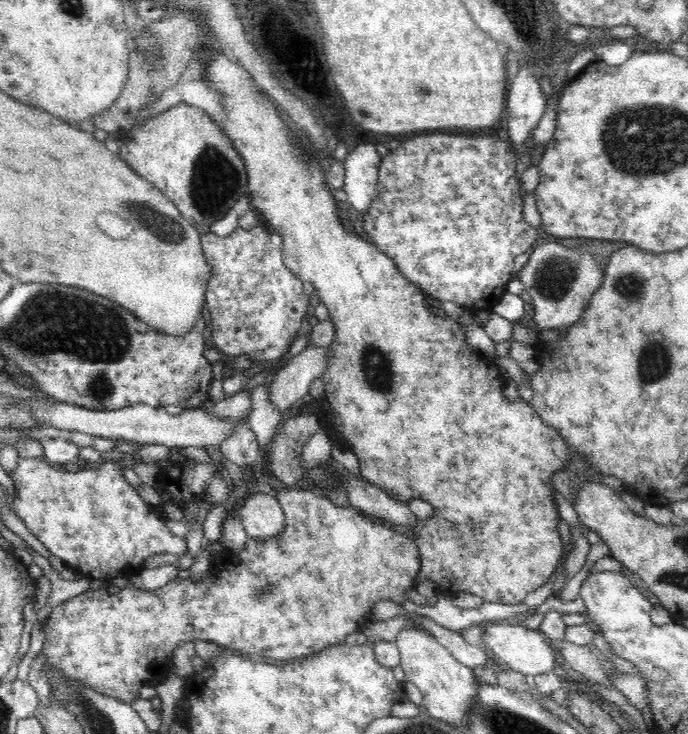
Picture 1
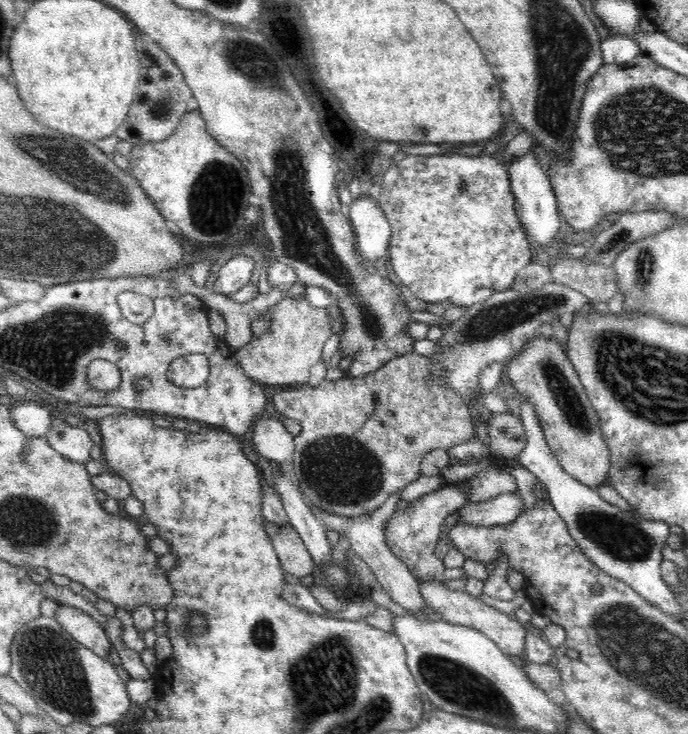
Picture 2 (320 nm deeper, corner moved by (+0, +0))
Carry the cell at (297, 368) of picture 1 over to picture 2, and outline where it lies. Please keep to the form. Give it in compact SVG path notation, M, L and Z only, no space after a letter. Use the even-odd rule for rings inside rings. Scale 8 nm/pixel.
M263 416L251 429L253 435L250 438L250 445L258 456L278 463L293 458L295 436L286 431L284 423L280 420Z

